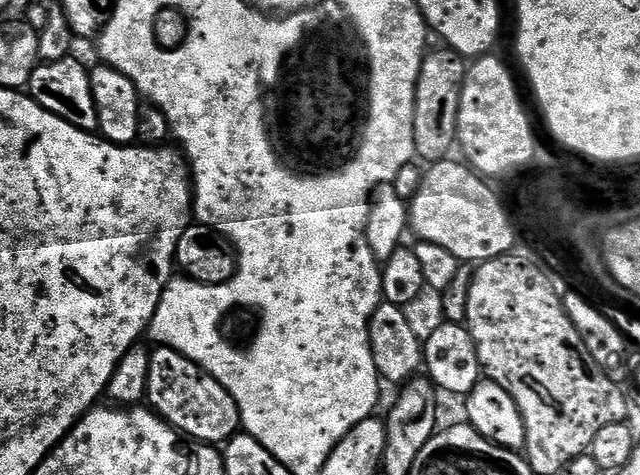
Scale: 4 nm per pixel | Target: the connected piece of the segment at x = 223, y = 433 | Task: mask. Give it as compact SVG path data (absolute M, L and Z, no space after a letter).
M158 346L150 351L146 398L154 413L174 427L179 435L196 442L225 444L239 433L242 425L238 405L230 393L211 374L167 346Z

